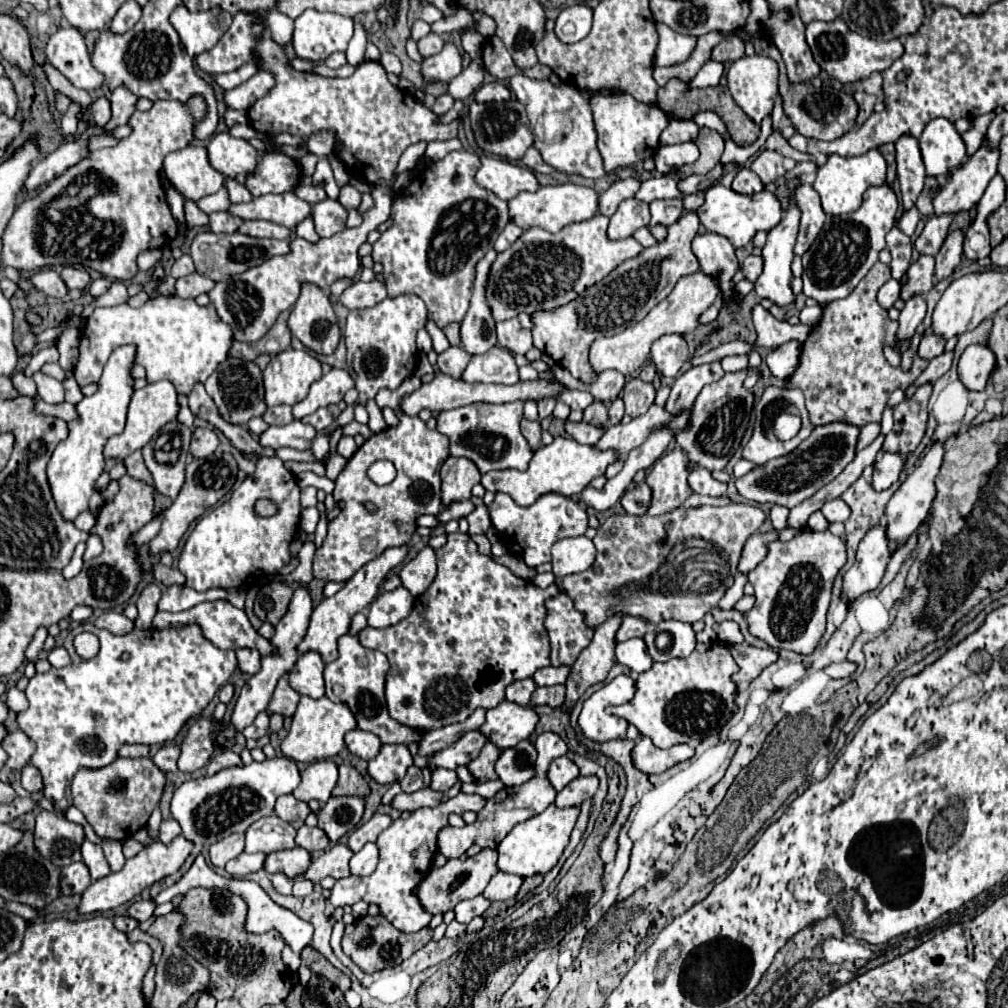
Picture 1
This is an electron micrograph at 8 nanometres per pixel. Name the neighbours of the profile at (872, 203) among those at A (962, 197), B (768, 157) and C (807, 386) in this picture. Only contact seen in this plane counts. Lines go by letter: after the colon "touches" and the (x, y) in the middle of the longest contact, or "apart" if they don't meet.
A: apart
B: apart
C: touches (854, 287)

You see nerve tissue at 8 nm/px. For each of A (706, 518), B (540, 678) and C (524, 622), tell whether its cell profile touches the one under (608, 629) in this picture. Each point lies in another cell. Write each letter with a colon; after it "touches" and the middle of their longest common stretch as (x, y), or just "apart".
A: touches (609, 616)
B: touches (568, 675)
C: apart

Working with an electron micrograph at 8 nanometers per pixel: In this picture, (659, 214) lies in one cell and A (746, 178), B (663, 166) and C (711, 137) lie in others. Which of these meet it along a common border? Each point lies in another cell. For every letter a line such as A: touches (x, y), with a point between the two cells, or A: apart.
A: apart
B: apart
C: apart

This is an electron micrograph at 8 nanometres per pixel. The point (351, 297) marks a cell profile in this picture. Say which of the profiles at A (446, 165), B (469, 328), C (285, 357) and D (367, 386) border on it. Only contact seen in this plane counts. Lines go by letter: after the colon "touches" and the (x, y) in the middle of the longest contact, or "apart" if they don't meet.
A: touches (385, 289)
B: apart
C: apart
D: touches (371, 306)

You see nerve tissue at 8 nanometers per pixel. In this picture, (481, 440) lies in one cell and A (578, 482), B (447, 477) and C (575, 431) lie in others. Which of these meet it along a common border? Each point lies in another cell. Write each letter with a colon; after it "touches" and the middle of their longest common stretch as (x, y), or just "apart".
A: touches (511, 468)
B: touches (470, 460)
C: apart

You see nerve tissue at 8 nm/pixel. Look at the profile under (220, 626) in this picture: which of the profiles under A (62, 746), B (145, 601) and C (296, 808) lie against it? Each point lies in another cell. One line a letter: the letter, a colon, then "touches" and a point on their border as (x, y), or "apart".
A: touches (200, 630)
B: touches (152, 618)
C: apart

